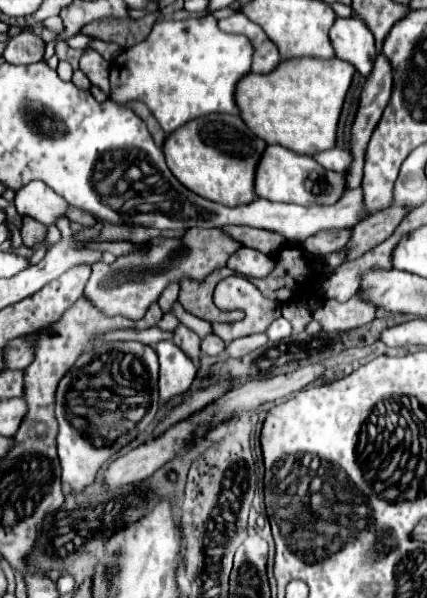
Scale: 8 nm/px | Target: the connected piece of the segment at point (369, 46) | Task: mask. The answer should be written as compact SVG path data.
M338 17L330 31L330 41L336 51L336 57L352 63L358 73L368 77L374 67L376 59L376 45L374 35L364 25L362 19Z

